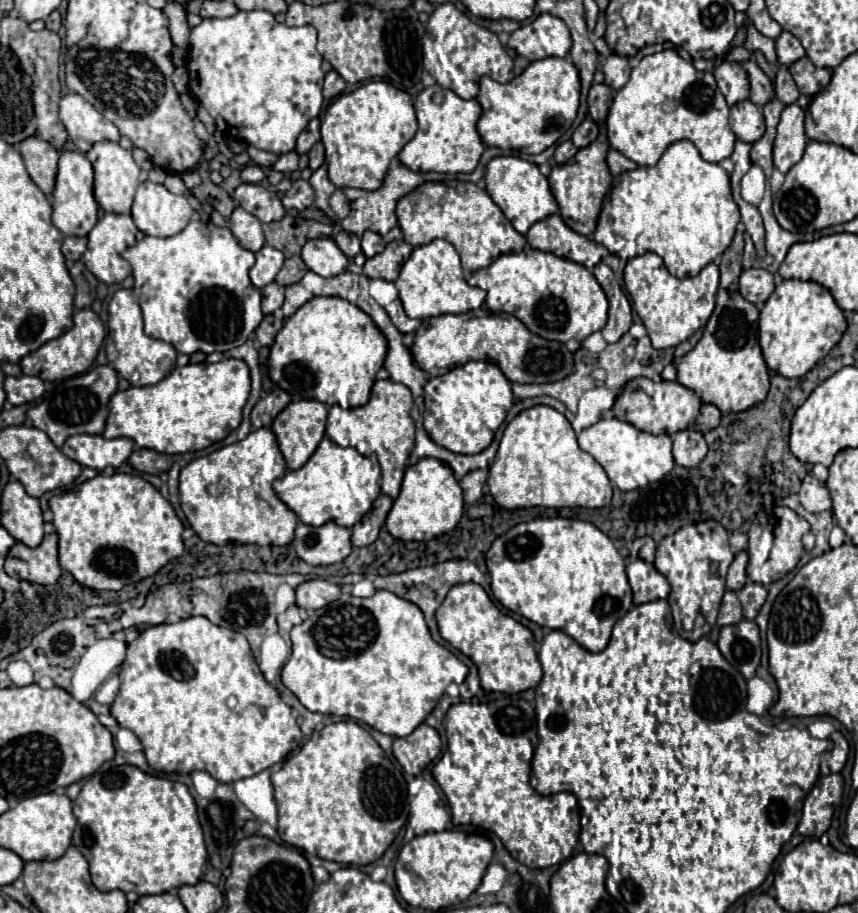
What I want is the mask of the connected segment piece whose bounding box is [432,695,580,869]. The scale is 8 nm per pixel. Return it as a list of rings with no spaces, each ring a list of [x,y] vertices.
[[[518,695],[496,699],[492,707],[486,703],[456,703],[448,709],[444,727],[448,749],[434,765],[432,775],[448,799],[454,825],[476,825],[494,831],[506,849],[530,869],[552,867],[566,861],[580,837],[580,807],[572,793],[544,797],[530,787],[530,761],[538,742],[534,705]]]

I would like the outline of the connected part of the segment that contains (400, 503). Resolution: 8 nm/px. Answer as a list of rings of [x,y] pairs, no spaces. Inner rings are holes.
[[[428,457],[406,469],[400,495],[386,517],[386,529],[392,537],[402,541],[430,541],[452,531],[452,527],[460,521],[462,511],[462,489],[454,477],[454,471],[444,461]]]

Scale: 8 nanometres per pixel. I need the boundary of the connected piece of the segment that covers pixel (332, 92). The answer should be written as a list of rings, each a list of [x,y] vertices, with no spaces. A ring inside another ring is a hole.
[[[332,69],[326,73],[326,79],[324,79],[324,97],[326,99],[334,99],[338,97],[346,87],[346,81]]]

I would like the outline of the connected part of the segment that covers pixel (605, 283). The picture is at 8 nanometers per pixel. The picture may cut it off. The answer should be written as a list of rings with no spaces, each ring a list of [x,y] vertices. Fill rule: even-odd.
[[[598,263],[594,267],[594,277],[598,279],[600,287],[604,289],[610,309],[608,309],[608,323],[602,329],[602,335],[608,343],[616,343],[632,325],[632,309],[630,303],[626,299],[626,295],[622,293],[618,281],[614,279],[612,269],[606,263]]]

